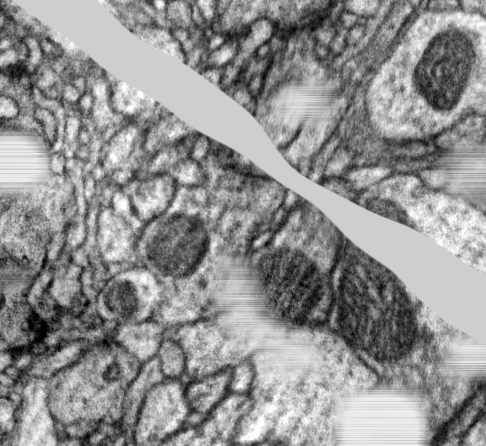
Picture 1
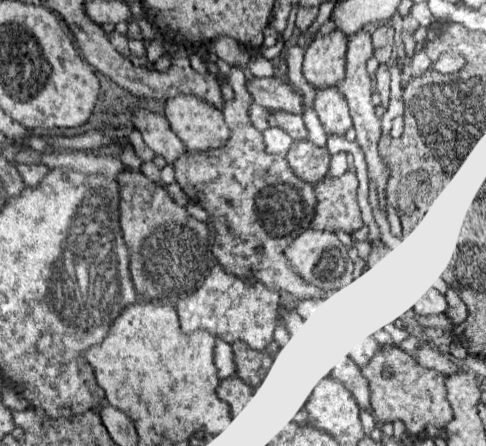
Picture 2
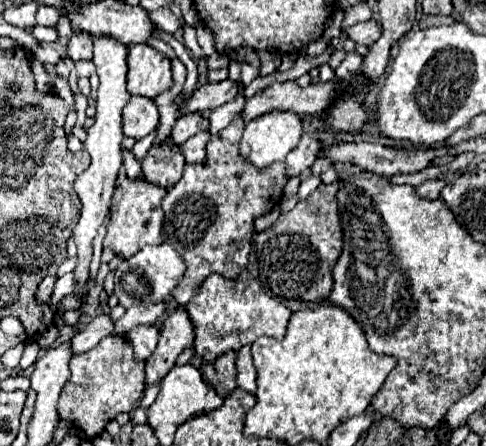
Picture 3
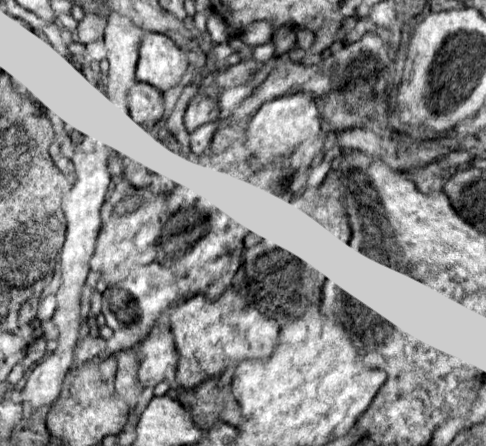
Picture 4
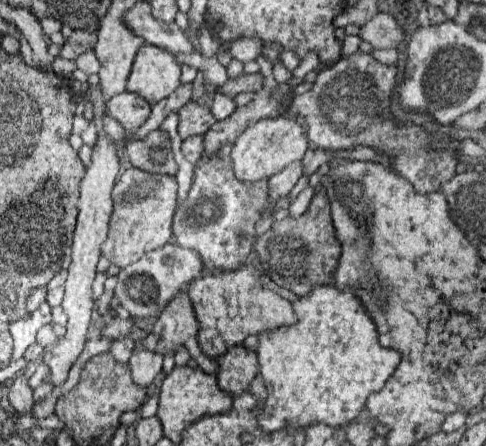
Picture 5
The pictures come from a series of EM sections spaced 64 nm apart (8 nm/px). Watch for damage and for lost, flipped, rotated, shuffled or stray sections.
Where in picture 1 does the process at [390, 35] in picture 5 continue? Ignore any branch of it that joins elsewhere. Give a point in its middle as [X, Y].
[363, 5]

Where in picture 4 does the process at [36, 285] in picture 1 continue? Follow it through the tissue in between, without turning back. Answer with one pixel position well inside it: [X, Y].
[28, 311]

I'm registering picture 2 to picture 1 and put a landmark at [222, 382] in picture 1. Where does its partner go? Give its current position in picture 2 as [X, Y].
[240, 359]

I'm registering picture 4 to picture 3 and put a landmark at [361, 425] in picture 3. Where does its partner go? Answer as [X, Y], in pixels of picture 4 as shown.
[348, 443]

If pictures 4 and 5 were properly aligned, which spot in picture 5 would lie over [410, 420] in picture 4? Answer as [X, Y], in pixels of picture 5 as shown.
[421, 404]

